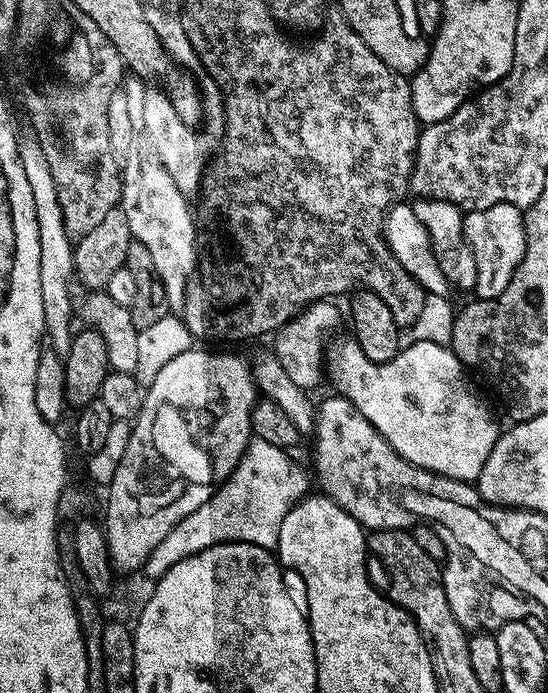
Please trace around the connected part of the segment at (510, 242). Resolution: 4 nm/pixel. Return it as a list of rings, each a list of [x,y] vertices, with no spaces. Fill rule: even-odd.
[[[513,204],[486,206],[486,210],[471,209],[464,217],[464,233],[474,254],[474,266],[478,268],[475,299],[498,298],[498,294],[506,290],[510,278],[514,278],[514,270],[518,270],[518,262],[522,262],[522,254],[526,254],[524,212]]]

